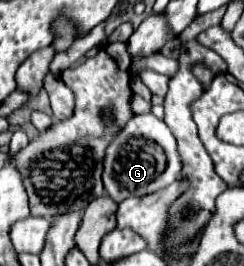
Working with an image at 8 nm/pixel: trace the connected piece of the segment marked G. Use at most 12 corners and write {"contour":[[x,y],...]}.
{"contour":[[133,118],[105,156],[103,182],[119,204],[181,176],[169,126]]}

